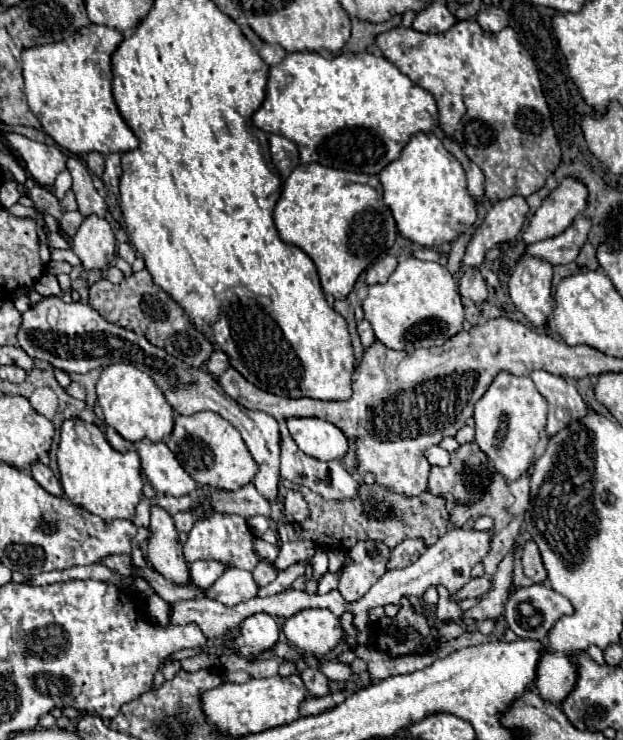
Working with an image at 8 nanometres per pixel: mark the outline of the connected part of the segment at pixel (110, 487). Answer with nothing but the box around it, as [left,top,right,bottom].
[56,418,142,522]

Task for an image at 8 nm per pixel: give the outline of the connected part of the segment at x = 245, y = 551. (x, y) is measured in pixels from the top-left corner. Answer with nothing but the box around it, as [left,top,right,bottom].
[184,514,260,570]

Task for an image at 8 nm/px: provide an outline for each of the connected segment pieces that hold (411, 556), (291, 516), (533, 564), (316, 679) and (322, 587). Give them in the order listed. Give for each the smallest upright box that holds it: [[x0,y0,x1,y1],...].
[[390,538,426,570],[282,490,310,520],[522,540,546,584],[300,668,330,698],[318,572,340,594]]

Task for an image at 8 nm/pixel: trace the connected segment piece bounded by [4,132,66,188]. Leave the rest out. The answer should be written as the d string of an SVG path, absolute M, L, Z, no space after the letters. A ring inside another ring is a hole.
M6 132L4 136L10 142L10 146L20 154L20 158L26 162L26 170L38 184L50 188L56 176L66 168L64 154L56 146L46 146L42 142L34 142L14 132Z

